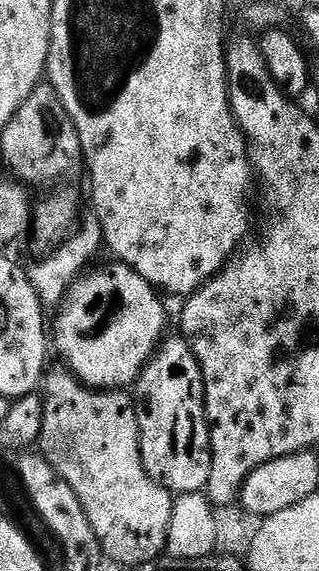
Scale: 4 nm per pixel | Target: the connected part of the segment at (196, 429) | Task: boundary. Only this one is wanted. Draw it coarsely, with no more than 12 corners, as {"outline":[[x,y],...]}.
{"outline":[[162,340],[139,372],[147,472],[202,492],[211,468],[203,364]]}

